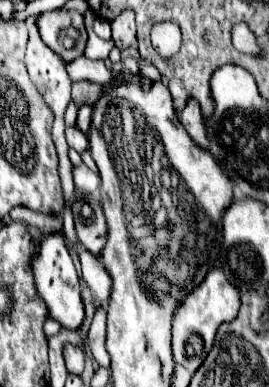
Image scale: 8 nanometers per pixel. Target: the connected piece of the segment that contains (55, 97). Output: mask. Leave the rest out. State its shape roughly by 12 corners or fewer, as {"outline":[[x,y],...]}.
{"outline":[[36,16],[26,68],[56,120],[64,120],[70,84],[64,62],[42,42]]}

